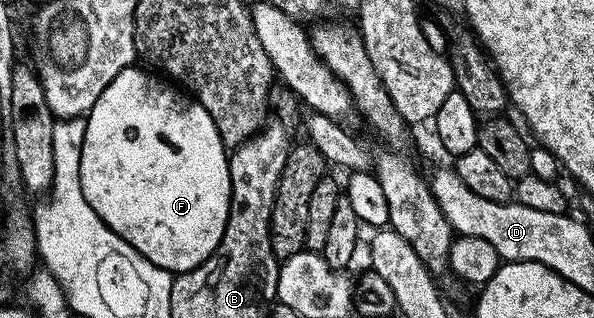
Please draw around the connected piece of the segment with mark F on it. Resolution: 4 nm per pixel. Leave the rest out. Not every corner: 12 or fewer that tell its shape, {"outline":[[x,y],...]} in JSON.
{"outline":[[144,68],[88,111],[83,195],[170,275],[217,250],[229,153]]}

